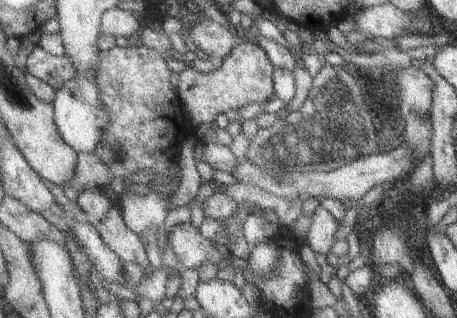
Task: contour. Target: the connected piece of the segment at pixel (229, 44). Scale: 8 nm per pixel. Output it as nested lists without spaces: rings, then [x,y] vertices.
[[[208,18],[191,28],[191,37],[197,48],[202,49],[208,56],[225,59],[238,45],[236,36],[231,31]]]

